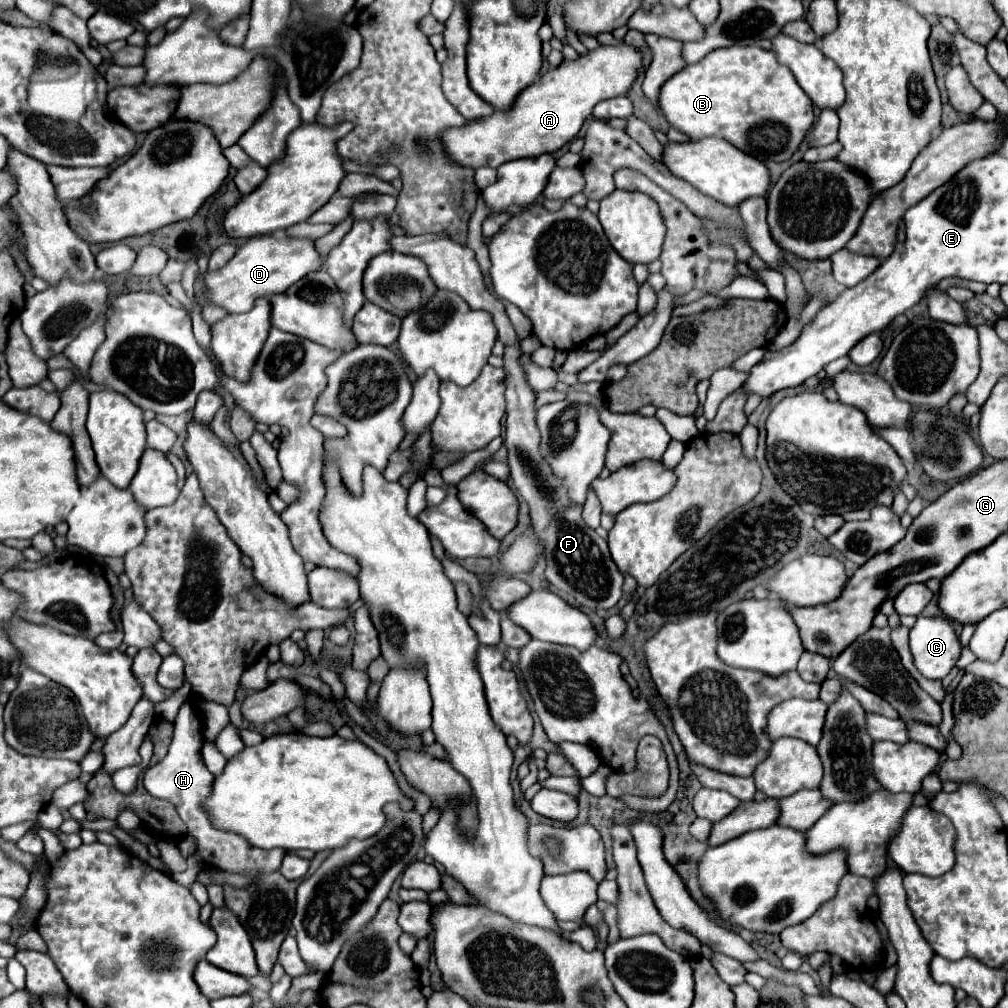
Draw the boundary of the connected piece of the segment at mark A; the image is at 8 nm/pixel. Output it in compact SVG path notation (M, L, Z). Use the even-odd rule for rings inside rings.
M622 42L616 46L600 44L576 60L562 60L560 66L548 70L540 80L520 92L514 108L508 112L496 110L484 120L444 132L442 142L448 156L470 168L498 168L510 160L534 158L562 148L578 136L582 124L592 116L598 102L624 96L632 88L638 72L644 68L642 58L640 48Z

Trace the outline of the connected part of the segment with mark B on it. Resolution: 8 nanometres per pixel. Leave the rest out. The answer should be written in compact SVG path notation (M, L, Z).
M730 46L718 48L704 56L696 64L688 64L672 78L664 82L660 88L658 106L664 112L664 118L672 128L690 136L690 140L700 140L708 136L724 138L742 152L766 162L766 160L788 160L804 140L808 128L812 126L812 100L808 100L806 92L796 84L796 78L784 64L776 60L772 50L764 50L758 46Z

